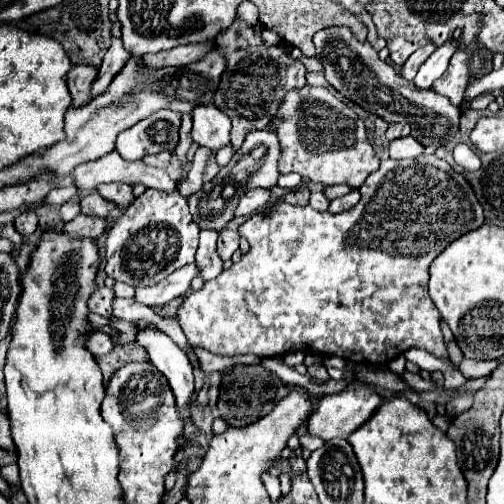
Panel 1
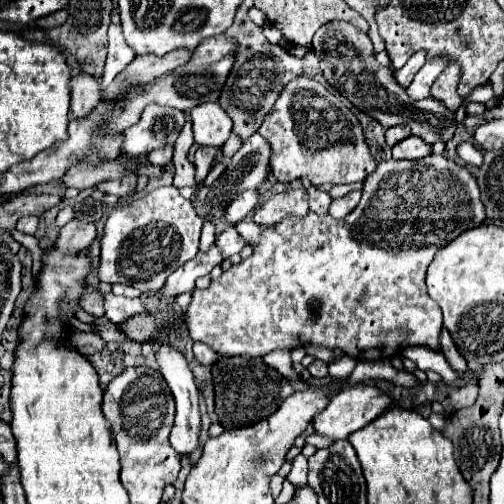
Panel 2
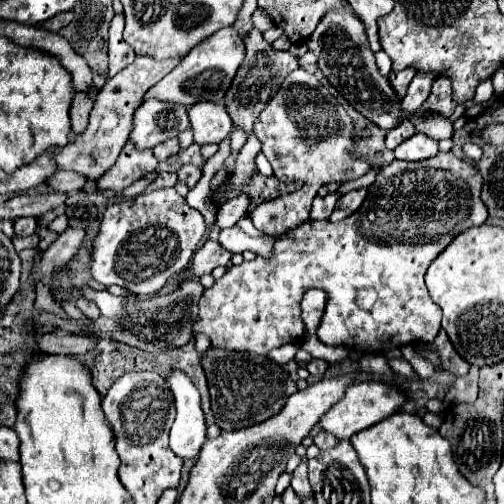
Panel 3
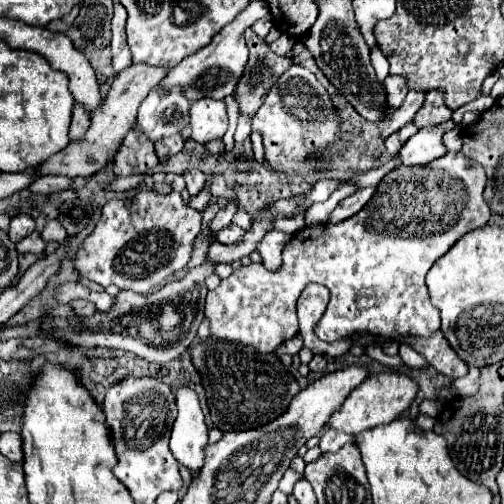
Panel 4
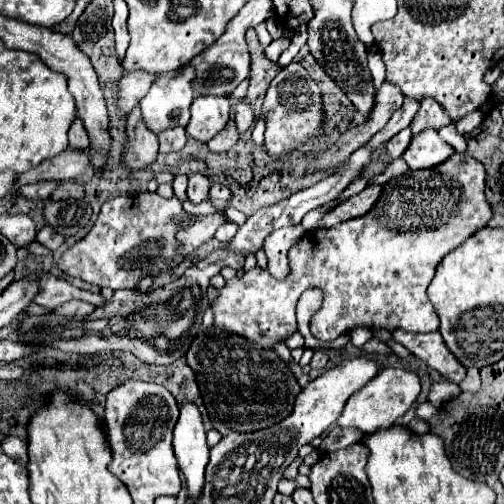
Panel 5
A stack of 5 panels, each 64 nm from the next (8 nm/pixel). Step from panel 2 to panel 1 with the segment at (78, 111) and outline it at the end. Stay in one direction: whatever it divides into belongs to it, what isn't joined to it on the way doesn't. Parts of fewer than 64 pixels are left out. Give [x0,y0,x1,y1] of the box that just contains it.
[68,64,98,106]

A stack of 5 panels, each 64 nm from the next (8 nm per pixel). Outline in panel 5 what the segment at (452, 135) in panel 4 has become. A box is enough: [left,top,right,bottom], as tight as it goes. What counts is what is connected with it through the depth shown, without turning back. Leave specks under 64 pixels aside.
[439,122,467,153]

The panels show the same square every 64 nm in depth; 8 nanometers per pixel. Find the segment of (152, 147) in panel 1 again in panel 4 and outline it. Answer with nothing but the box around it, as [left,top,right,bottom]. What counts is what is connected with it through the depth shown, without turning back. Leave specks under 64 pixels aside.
[136,86,190,142]

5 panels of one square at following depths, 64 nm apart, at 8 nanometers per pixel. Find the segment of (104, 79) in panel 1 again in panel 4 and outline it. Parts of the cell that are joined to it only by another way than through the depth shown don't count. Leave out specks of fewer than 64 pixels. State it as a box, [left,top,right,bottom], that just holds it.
[112,4,132,72]

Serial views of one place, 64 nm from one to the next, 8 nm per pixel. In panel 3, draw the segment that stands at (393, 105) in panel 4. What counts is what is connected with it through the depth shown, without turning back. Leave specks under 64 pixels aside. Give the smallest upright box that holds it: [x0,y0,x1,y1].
[388,68,416,96]

